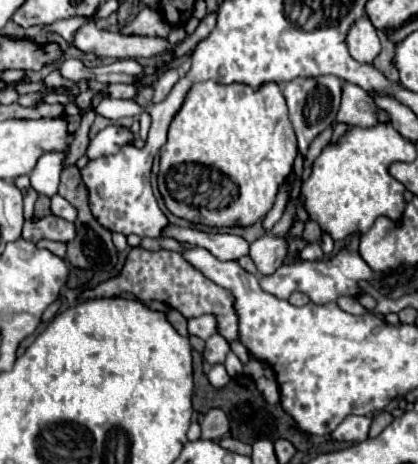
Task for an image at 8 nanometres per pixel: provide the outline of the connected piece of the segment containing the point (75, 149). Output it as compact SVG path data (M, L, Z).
M92 110L91 113L87 113L87 115L83 115L81 125L79 125L79 129L77 129L77 137L75 137L75 141L69 145L69 149L67 149L67 155L65 155L63 167L69 167L69 165L77 163L77 159L85 155L85 149L87 149L87 143L89 143L87 133L89 133L89 127L91 127L93 117L96 117L96 115L94 110Z

